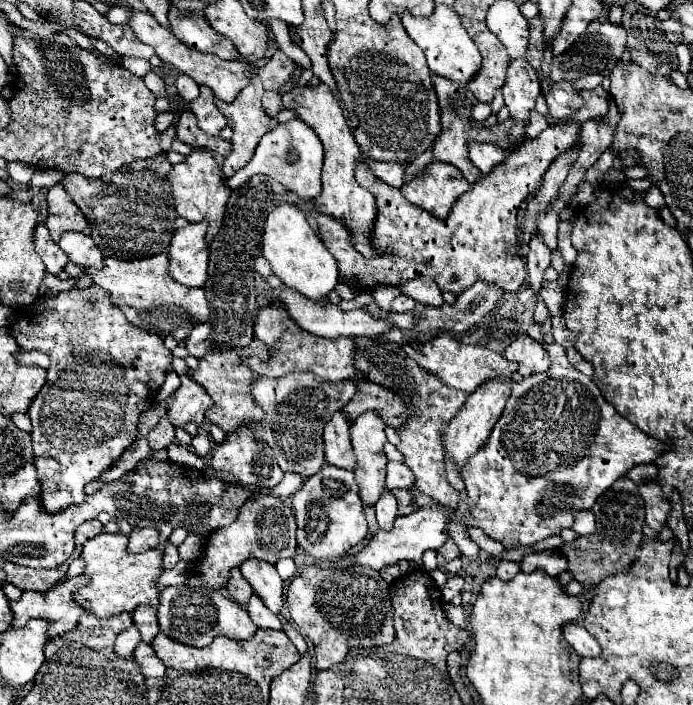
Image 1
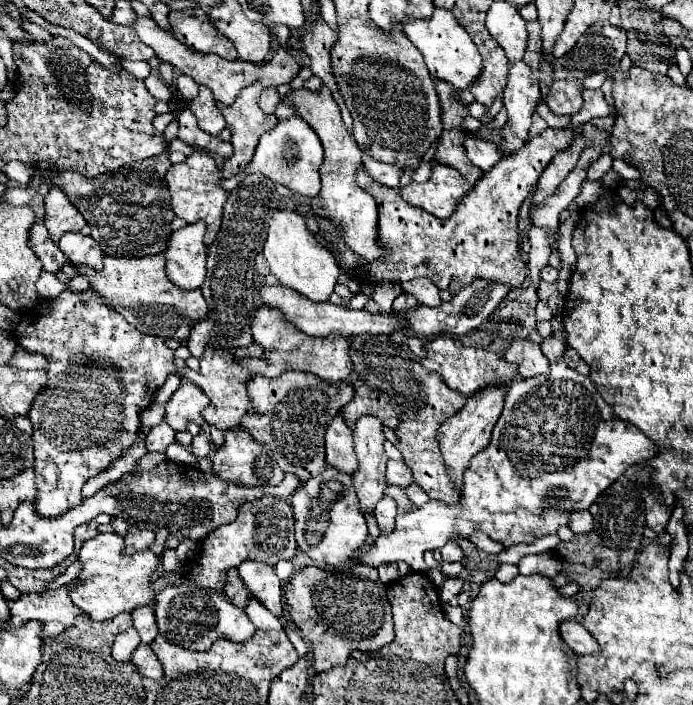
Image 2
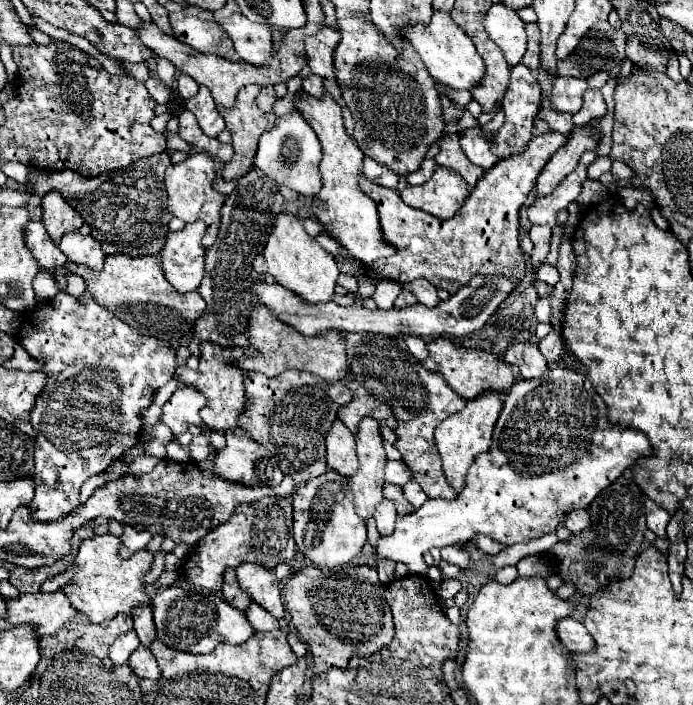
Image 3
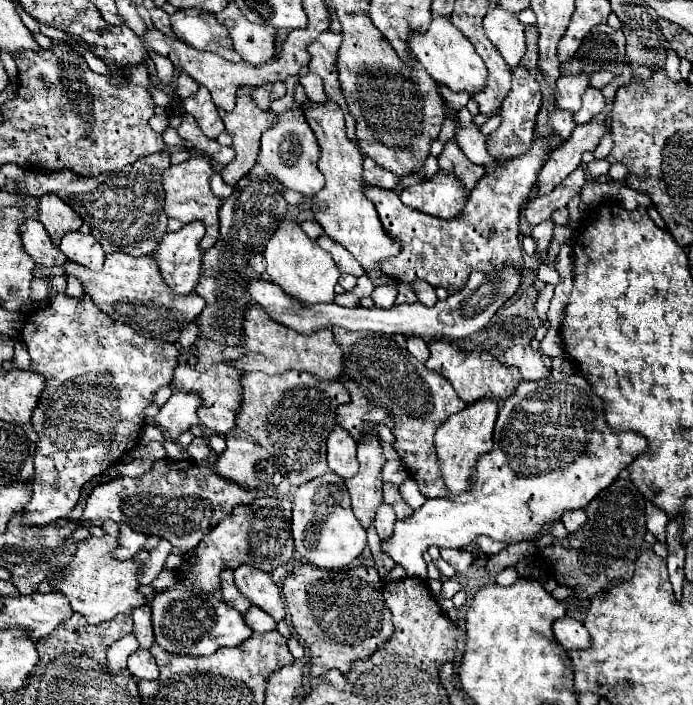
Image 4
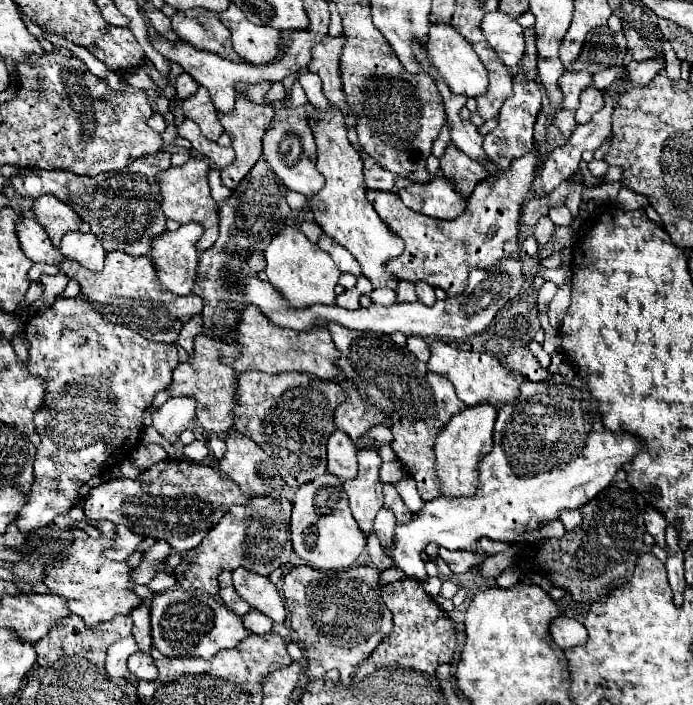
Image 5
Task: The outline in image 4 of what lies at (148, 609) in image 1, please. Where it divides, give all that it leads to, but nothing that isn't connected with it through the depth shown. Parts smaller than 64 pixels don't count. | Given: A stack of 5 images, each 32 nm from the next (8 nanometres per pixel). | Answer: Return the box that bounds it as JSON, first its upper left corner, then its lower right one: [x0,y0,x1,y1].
[132,604,154,650]

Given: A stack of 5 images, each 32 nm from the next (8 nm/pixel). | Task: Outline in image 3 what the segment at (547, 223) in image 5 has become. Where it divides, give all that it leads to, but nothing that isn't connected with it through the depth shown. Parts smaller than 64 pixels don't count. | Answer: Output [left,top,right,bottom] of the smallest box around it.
[530,226,552,276]

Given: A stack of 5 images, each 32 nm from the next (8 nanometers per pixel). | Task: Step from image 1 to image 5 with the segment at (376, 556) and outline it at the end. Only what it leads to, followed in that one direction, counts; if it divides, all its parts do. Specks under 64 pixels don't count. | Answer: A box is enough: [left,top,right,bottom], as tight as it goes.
[388,312,642,580]

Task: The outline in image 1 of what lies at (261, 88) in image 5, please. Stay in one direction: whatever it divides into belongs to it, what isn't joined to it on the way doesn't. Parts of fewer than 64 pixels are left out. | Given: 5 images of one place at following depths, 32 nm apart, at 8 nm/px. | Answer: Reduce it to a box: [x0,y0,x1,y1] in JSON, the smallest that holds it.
[262,92,284,118]

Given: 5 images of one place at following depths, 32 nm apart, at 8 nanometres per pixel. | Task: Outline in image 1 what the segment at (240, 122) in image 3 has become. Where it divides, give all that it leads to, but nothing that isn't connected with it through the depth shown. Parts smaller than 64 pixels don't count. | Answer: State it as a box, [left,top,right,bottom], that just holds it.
[214,74,278,178]

